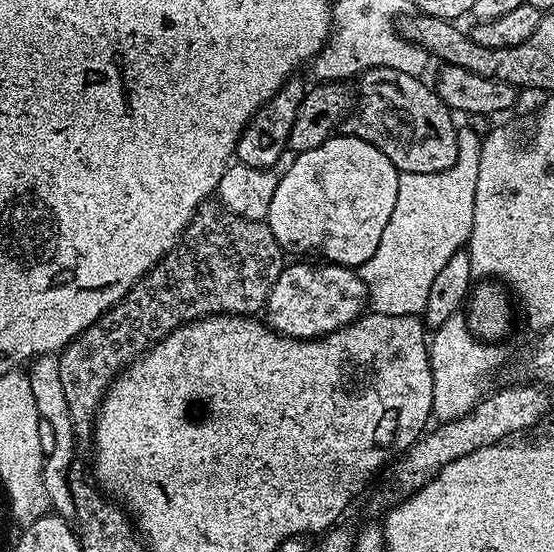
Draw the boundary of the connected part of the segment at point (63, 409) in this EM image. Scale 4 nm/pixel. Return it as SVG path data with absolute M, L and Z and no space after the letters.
M38 356L30 362L27 374L31 381L31 393L34 394L35 405L39 408L41 418L51 426L55 436L55 449L53 453L46 456L44 465L44 488L48 493L50 508L54 514L69 523L74 520L75 515L74 493L71 478L69 479L69 469L73 463L77 438L71 421L70 409L67 406L67 395L60 382L56 358L54 356Z

